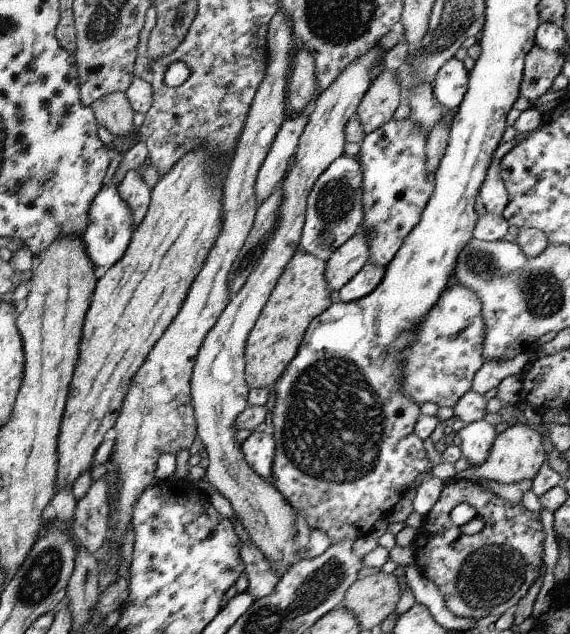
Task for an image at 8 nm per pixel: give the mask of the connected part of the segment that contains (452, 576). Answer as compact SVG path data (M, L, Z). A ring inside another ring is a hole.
M453 479L446 482L440 498L426 515L423 527L418 529L412 547L414 559L419 572L440 589L444 596L446 607L457 618L485 618L485 615L500 615L507 611L507 607L515 607L521 597L529 591L529 587L539 579L543 567L543 525L539 521L539 514L529 511L523 504L512 504L503 499L479 481L472 479ZM467 503L475 507L476 513L485 519L484 529L473 536L465 536L460 527L451 520L451 511L459 505Z

